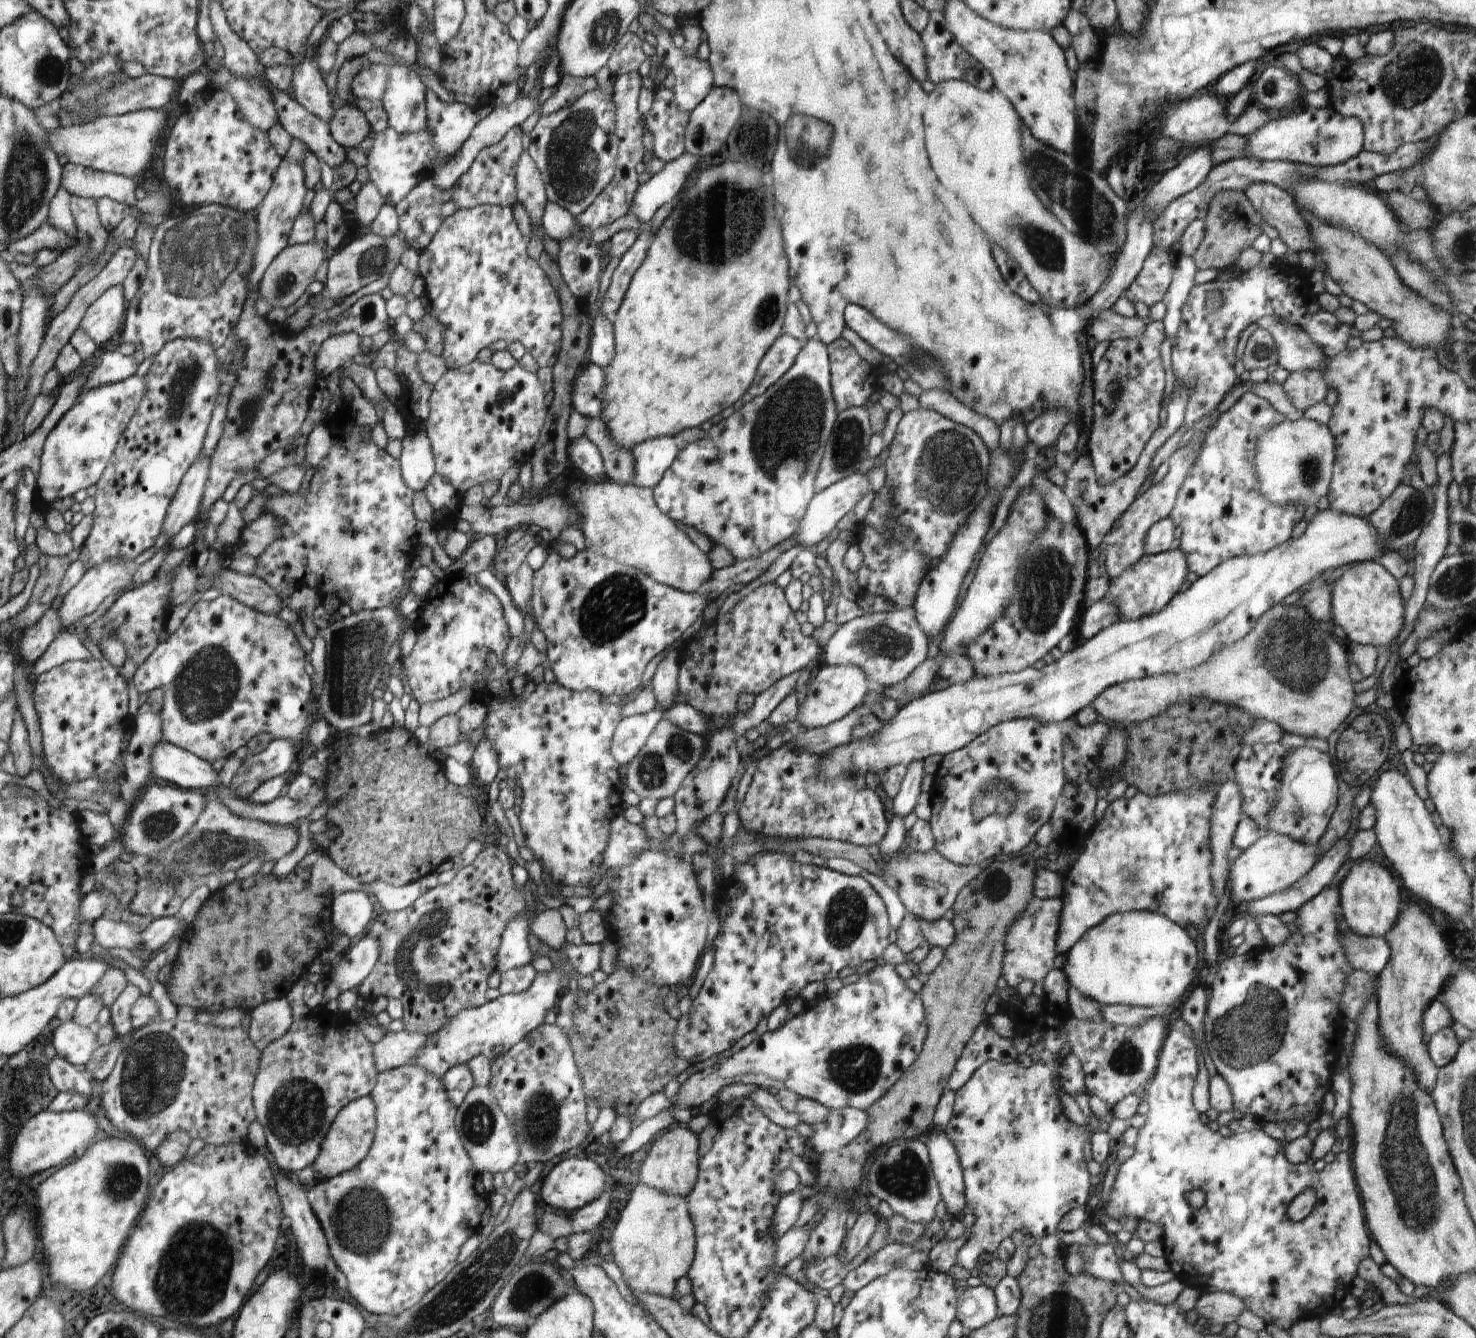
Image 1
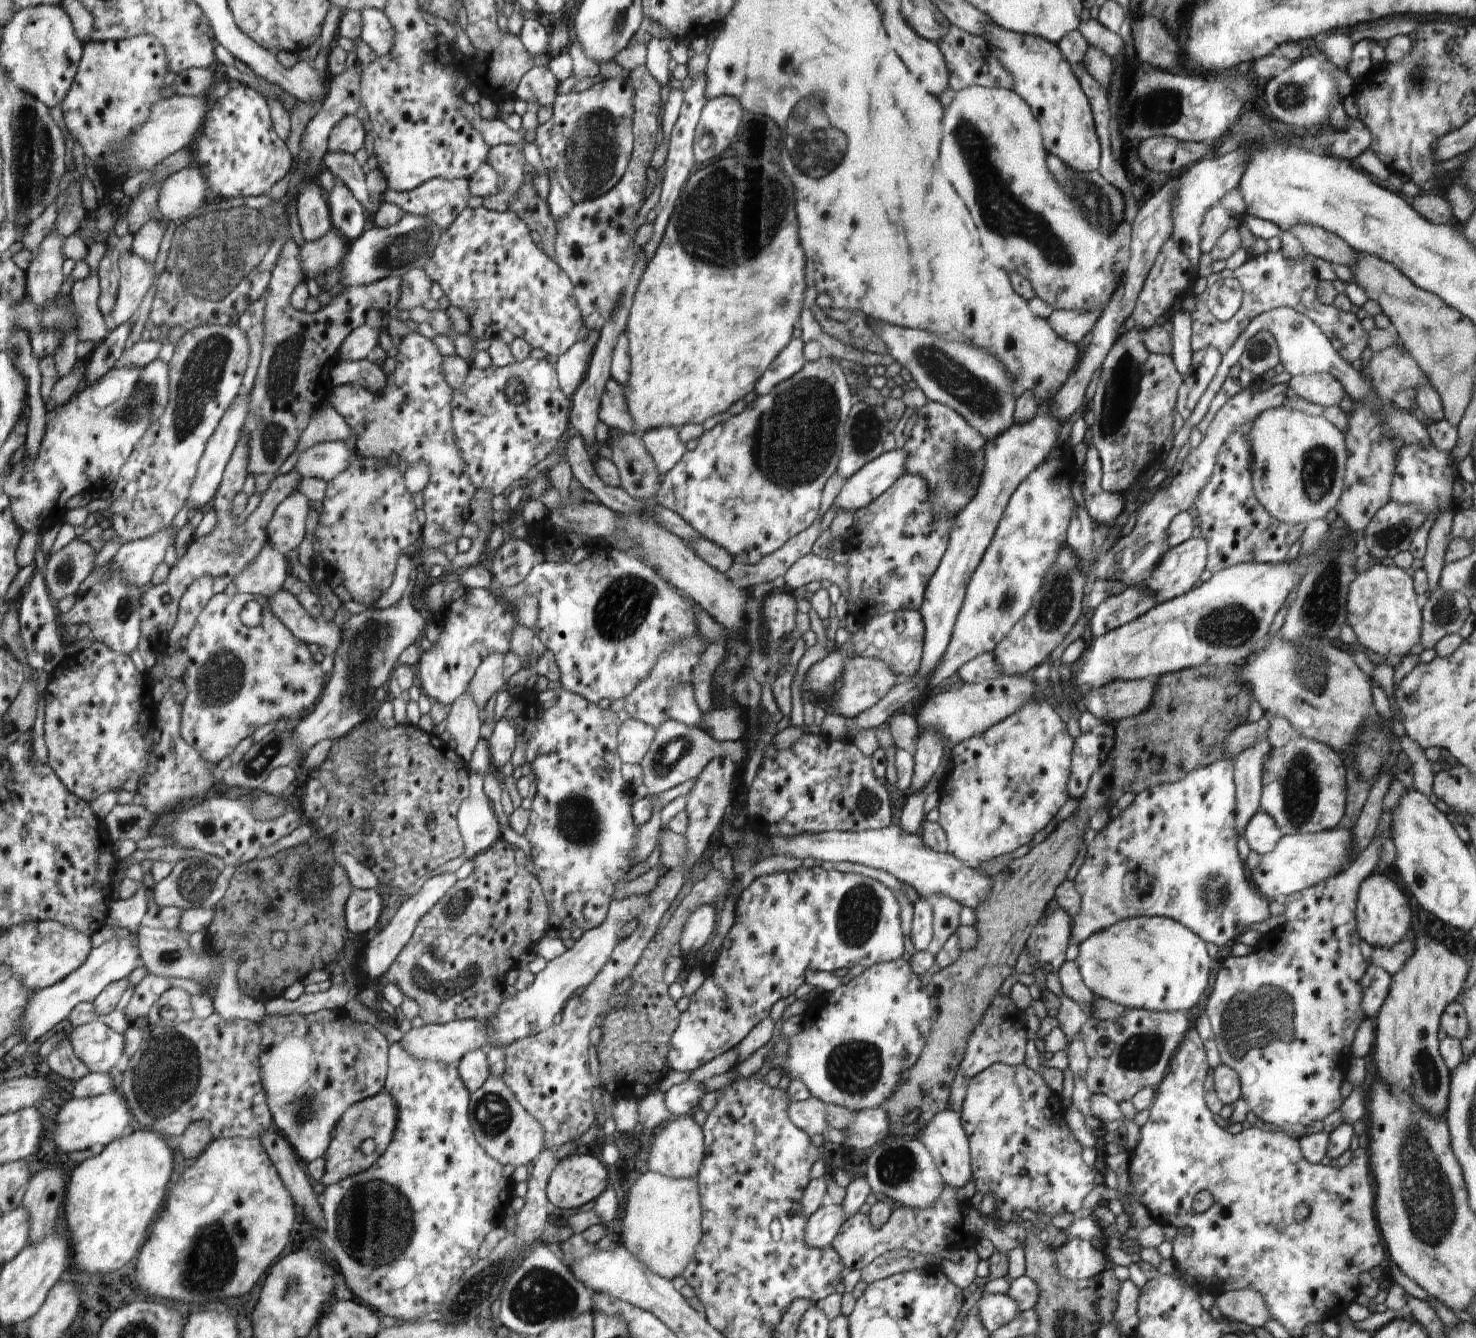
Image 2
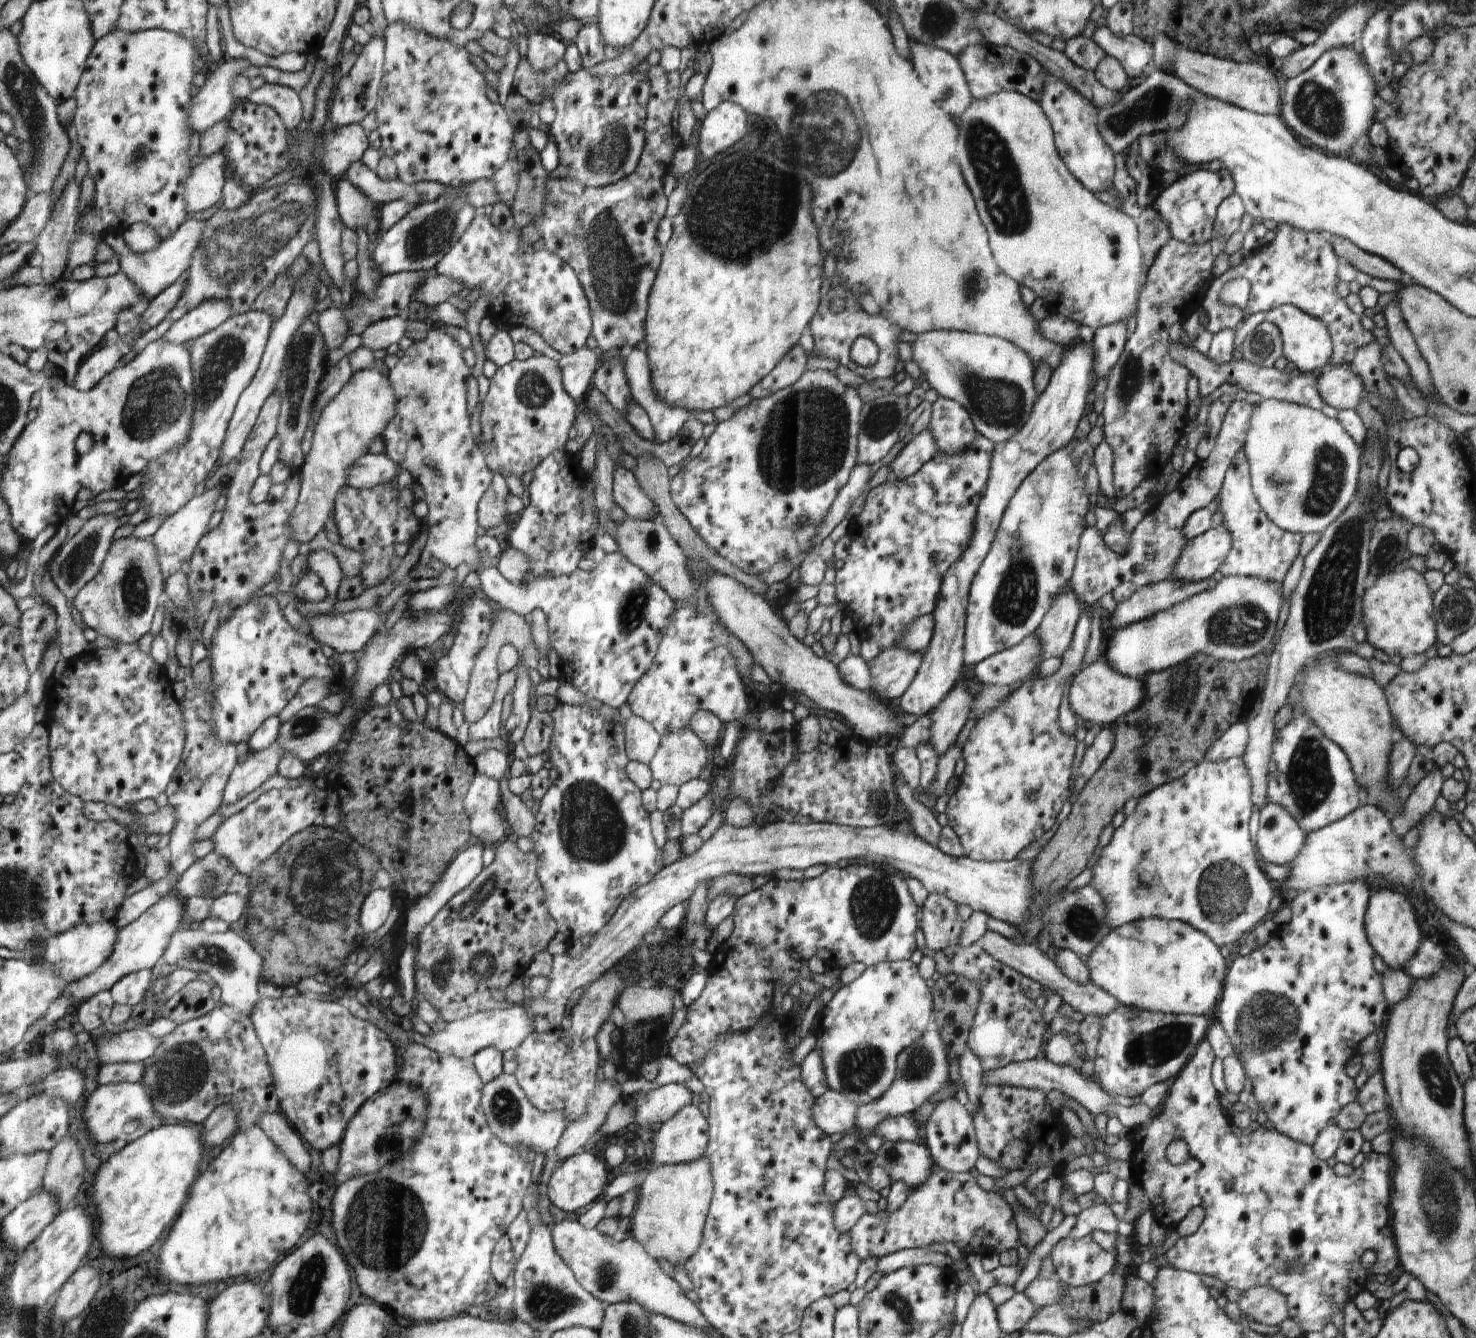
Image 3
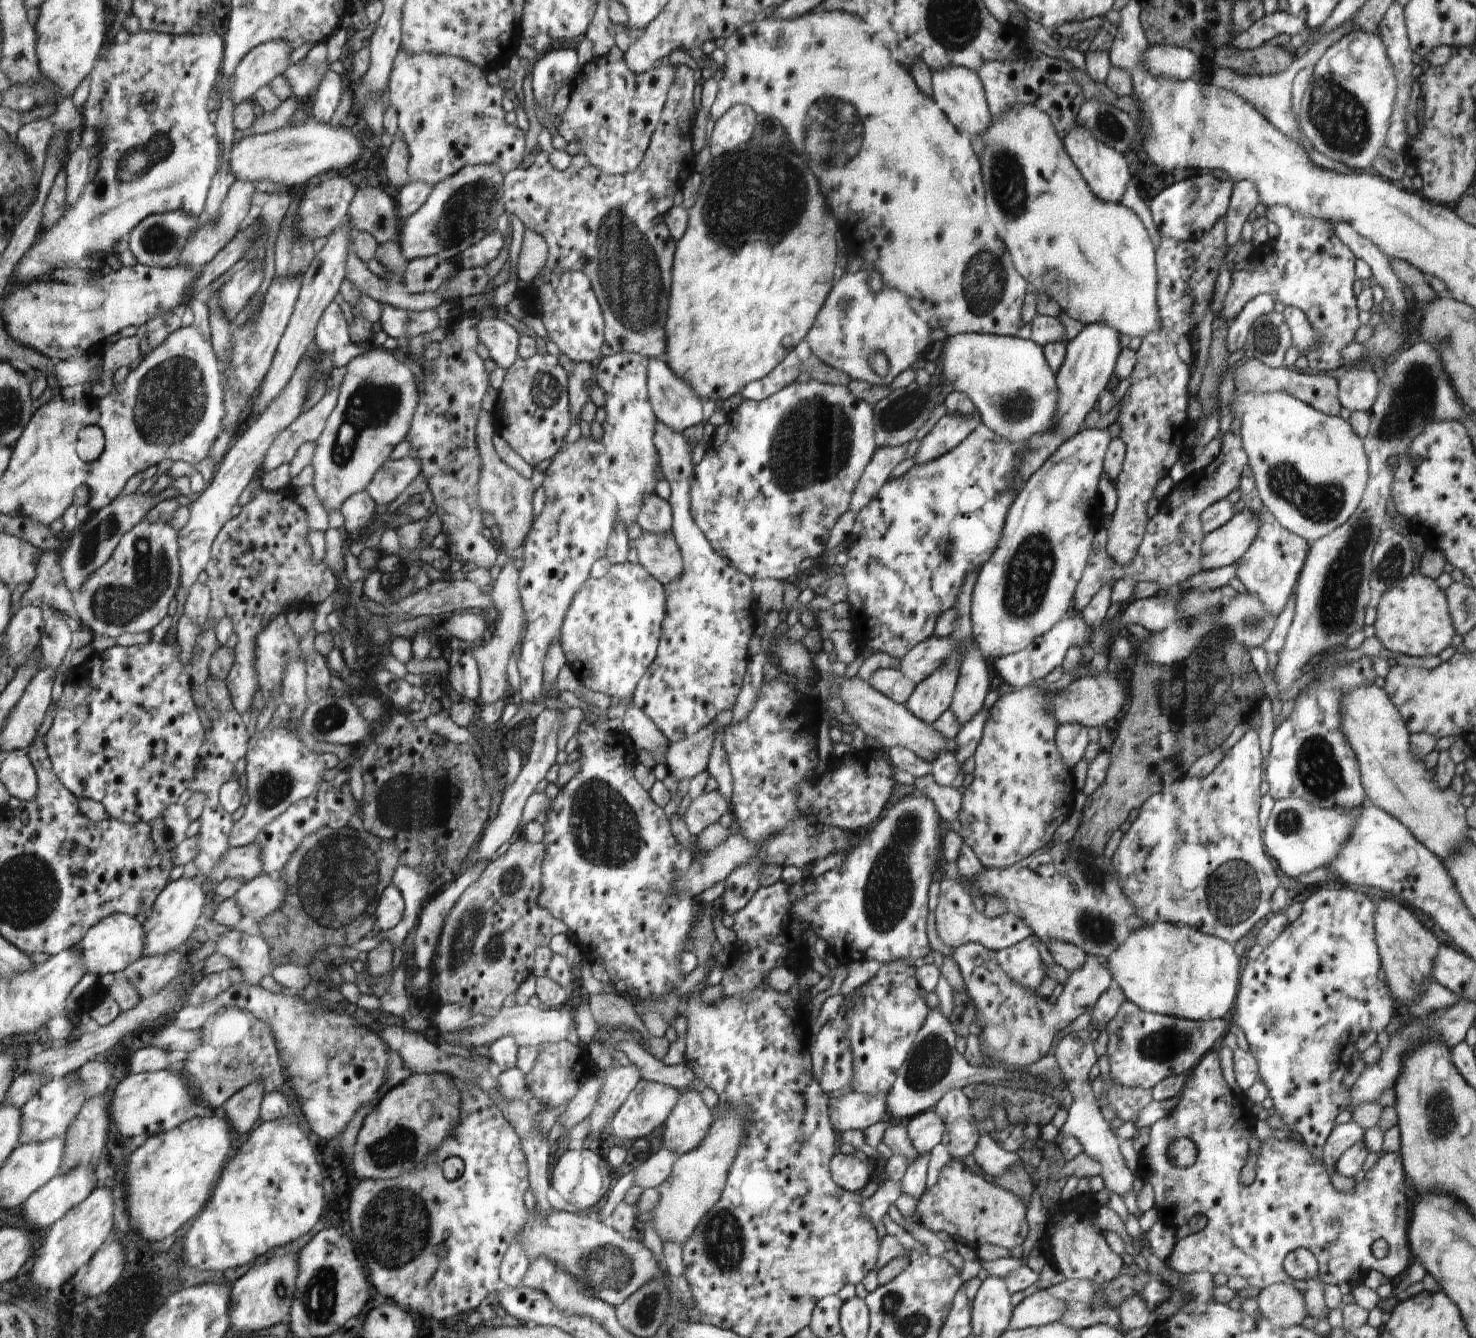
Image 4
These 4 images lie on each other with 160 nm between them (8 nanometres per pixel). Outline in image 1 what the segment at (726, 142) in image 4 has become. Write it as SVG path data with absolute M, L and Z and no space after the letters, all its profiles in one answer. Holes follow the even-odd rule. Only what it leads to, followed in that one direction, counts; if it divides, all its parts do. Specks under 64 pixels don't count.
M714 86L704 100L689 112L690 122L686 128L686 152L700 159L702 156L714 154L726 142L726 136L730 134L742 114L739 95L734 92L734 89Z

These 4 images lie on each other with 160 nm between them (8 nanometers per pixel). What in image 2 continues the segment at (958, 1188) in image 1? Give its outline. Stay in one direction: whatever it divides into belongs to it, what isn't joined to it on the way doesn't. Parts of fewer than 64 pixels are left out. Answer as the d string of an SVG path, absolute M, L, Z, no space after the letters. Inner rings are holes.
M948 1108L935 1114L918 1139L930 1151L934 1164L946 1185L957 1190L970 1182L972 1178L970 1147L961 1123L960 1112Z

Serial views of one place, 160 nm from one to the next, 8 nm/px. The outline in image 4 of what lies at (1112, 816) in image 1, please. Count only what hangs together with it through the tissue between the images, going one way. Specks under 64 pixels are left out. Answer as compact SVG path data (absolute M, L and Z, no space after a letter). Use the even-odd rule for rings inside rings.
M1248 730L1210 774L1202 778L1182 775L1180 780L1165 785L1144 801L1138 817L1123 834L1111 863L1124 896L1146 924L1156 921L1184 924L1235 946L1258 920L1268 916L1272 908L1270 900L1280 880L1270 863L1263 843L1264 832L1258 825L1260 784L1264 780L1262 759L1258 732Z

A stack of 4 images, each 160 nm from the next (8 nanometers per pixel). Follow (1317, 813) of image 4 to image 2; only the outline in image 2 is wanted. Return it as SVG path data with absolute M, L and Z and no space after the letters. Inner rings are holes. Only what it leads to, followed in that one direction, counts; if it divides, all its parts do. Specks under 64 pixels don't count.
M1266 812L1256 813L1249 821L1244 833L1245 841L1254 852L1263 855L1274 850L1282 836L1276 821Z

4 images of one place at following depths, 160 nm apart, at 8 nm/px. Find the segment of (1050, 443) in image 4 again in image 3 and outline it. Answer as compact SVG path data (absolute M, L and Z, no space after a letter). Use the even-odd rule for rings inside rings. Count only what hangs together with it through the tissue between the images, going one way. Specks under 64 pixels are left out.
M1081 342L1068 346L1064 349L1060 366L1055 368L1051 374L1049 383L1046 385L1044 392L1035 400L1034 406L1030 412L1028 420L1023 424L1023 427L1015 432L1008 440L1008 445L1002 443L995 444L991 452L991 462L989 475L986 486L983 490L983 495L980 497L978 506L976 507L975 523L973 524L972 536L968 541L966 551L960 557L960 564L956 564L956 568L952 568L952 572L948 572L948 580L944 580L944 596L939 596L936 606L936 612L932 611L934 617L934 632L930 639L927 649L923 653L924 660L922 666L918 670L918 674L914 676L914 680L909 685L904 694L900 697L901 708L903 715L910 719L931 715L934 709L950 694L950 690L956 684L956 680L961 676L962 666L964 665L964 646L965 646L965 628L967 620L967 604L969 599L969 590L984 560L988 554L992 543L994 542L996 531L998 530L1003 512L1006 510L1008 503L1016 489L1022 484L1022 481L1028 476L1048 455L1054 451L1064 448L1072 439L1074 432L1078 426L1078 421L1083 417L1083 410L1086 406L1086 396L1094 387L1092 382L1093 368L1095 367L1095 357L1090 343Z

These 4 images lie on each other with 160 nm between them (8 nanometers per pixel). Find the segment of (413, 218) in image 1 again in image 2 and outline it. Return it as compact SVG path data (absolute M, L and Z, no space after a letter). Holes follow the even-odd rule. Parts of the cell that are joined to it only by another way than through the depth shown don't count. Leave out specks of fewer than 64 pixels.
M430 179L410 192L387 189L382 199L386 203L399 206L405 213L425 217L431 223L436 224L441 231L445 231L451 227L457 216L467 208L467 202L471 196L471 184L466 179Z

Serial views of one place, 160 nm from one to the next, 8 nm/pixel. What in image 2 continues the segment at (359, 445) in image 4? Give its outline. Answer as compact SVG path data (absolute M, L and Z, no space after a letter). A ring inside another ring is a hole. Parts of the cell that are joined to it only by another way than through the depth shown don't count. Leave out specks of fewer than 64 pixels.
M296 490L290 498L279 504L268 524L268 545L277 548L283 555L298 548L306 530L306 514L312 502Z

